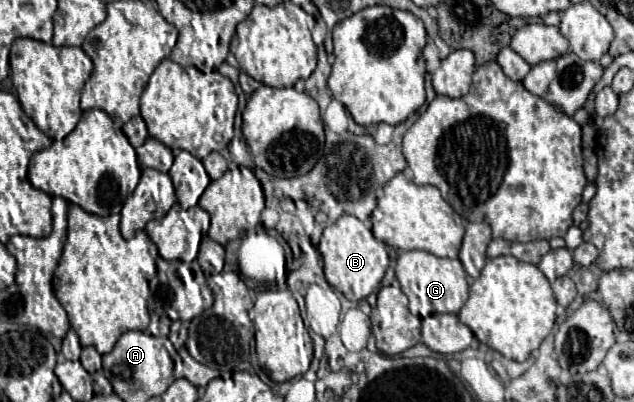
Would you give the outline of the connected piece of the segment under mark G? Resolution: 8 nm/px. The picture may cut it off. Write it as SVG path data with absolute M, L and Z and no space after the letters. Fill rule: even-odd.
M405 251L397 259L395 273L403 293L409 297L409 309L419 321L435 313L459 313L461 305L469 297L467 273L461 269L459 259L441 259L427 251Z

